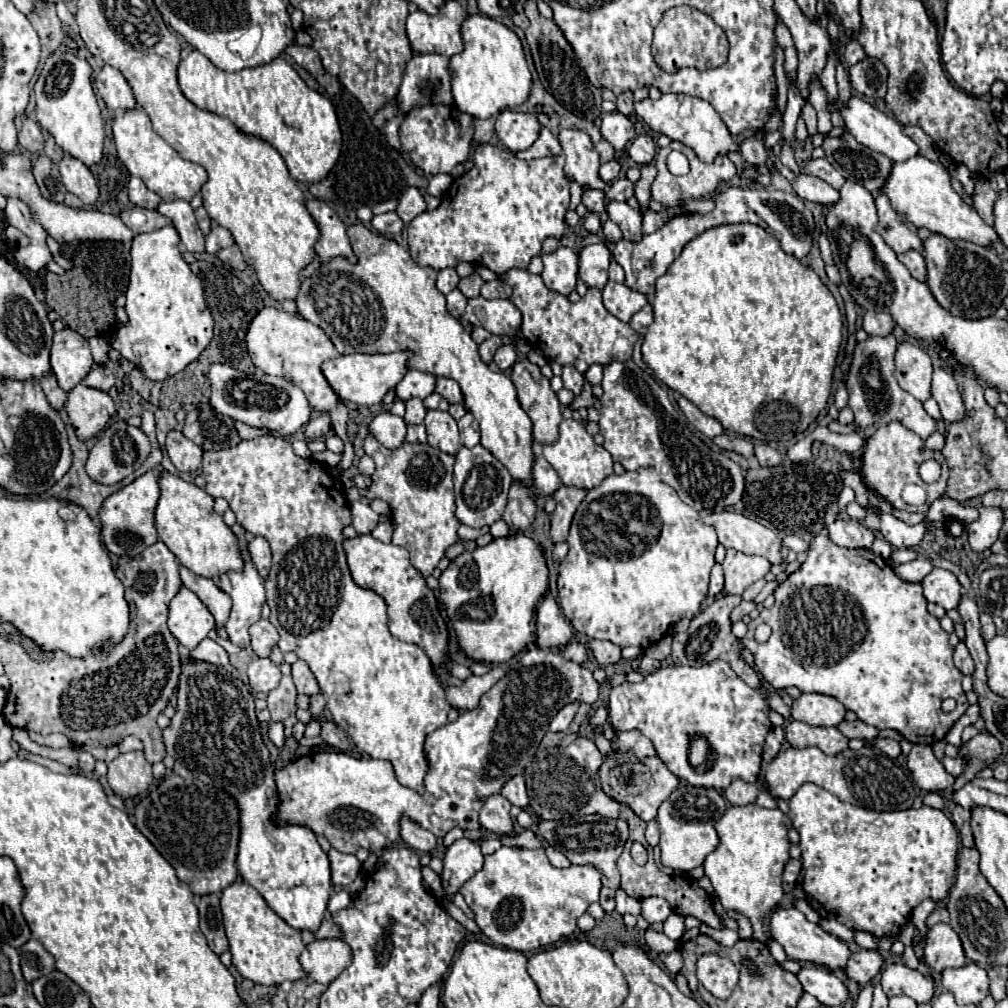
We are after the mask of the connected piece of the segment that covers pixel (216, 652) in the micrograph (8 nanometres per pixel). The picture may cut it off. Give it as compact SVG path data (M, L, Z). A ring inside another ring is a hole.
M204 639L196 649L192 649L190 651L190 659L192 661L220 665L220 667L226 667L228 665L228 653L224 651L224 647L220 647L212 639Z

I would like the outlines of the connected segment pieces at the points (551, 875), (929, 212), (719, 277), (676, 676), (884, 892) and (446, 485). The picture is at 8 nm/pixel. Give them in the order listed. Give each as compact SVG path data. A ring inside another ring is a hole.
M500 847L492 855L484 857L484 867L462 885L460 893L464 895L468 907L472 909L476 925L494 945L502 945L520 953L530 953L540 951L572 935L578 929L576 925L578 917L584 915L588 907L600 899L600 889L602 889L600 873L594 867L572 865L568 869L558 869L550 863L544 847L540 849Z
M916 155L904 163L894 163L892 171L880 191L884 195L888 195L892 207L898 213L904 213L906 219L916 227L926 227L932 233L940 233L948 239L964 239L964 241L972 241L972 243L984 245L984 247L990 241L998 239L994 227L988 227L980 219L976 209L966 205L962 201L962 197L952 189L948 171L942 165L932 163L922 155Z
M740 223L740 225L720 225L704 231L682 249L680 257L668 267L668 271L656 281L654 301L650 301L654 309L654 321L648 327L642 341L642 359L654 371L654 375L666 383L670 389L678 391L682 397L692 401L704 415L714 417L722 423L726 431L736 431L740 435L764 441L764 443L784 443L804 433L808 425L826 409L828 397L832 393L832 375L838 359L838 351L842 345L842 315L826 285L820 277L806 265L802 265L796 257L786 255L778 241L762 227Z
M718 659L698 667L660 667L646 675L642 683L612 687L608 707L614 727L642 731L654 743L662 763L694 787L726 789L738 777L754 783L760 773L764 739L772 727L768 707L760 693L748 687L726 661ZM696 735L706 737L712 749L710 765L702 773L688 761L688 745Z
M804 783L788 801L788 805L788 817L792 819L794 829L800 833L802 863L806 867L802 887L806 891L808 903L822 919L836 919L852 927L854 931L866 931L874 935L898 935L900 927L910 921L910 911L918 903L922 903L926 897L932 897L934 901L946 899L956 875L958 833L952 821L942 811L920 807L878 813L856 807L852 803L844 803L836 795L814 783Z
M368 433L364 441L364 451L370 455L376 463L376 471L372 475L372 487L368 489L366 497L380 497L384 499L390 509L392 509L392 523L394 523L394 535L392 543L398 547L404 547L410 553L410 563L424 575L428 577L434 567L440 563L444 557L446 549L458 541L456 529L460 527L460 521L454 515L454 484L453 484L453 466L455 457L442 453L440 449L430 447L428 443L402 443L398 449L386 449L382 443L376 441L372 433Z

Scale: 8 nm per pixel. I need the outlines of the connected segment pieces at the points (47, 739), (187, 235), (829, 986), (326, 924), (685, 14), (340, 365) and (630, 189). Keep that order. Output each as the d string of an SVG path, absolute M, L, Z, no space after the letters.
M30 732L29 737L34 742L40 743L40 745L48 745L48 747L54 747L54 749L58 749L58 747L68 747L68 745L70 745L70 739L68 739L66 735L62 735L62 733L49 734L43 737L35 732Z
M162 201L156 209L164 217L172 221L176 227L180 238L178 245L181 253L203 253L204 252L204 235L198 229L194 209L190 207L188 201Z
M804 965L798 971L798 979L804 991L814 995L824 1005L838 1007L848 997L846 985L836 975L832 975L828 969L818 969L816 965Z
M324 919L320 929L314 933L314 937L318 941L322 941L322 939L338 939L340 933L338 933L338 929L334 929L334 925L330 925L330 919Z
M680 5L672 7L664 13L662 21L658 23L654 31L654 43L652 43L652 53L656 63L666 69L674 71L680 67L696 67L700 71L704 69L714 69L726 63L728 59L728 39L722 27L718 27L710 17L700 13L694 7Z
M400 351L400 353L390 353L390 355L362 355L362 353L350 353L350 355L340 355L336 359L324 361L322 363L322 373L334 393L342 401L352 401L358 405L372 407L380 403L390 387L394 387L400 379L402 373L406 373L406 359L410 353Z
M628 179L614 181L614 185L610 185L610 189L606 191L606 201L610 201L610 199L628 201L630 197L634 197L634 183Z

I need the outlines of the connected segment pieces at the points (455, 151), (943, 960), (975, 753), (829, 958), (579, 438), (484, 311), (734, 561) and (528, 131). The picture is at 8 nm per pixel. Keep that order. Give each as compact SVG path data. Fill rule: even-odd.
M430 105L422 109L412 109L406 113L400 125L400 143L404 153L420 167L426 175L450 173L458 163L464 163L470 155L470 141L474 135L472 117L466 113L458 113L458 109L444 105Z
M938 923L926 933L924 963L936 973L946 967L964 967L968 963L960 937L948 923Z
M978 717L978 721L973 725L977 729L980 729L980 735L974 737L974 739L970 739L968 743L964 743L962 749L960 749L960 755L970 755L970 763L968 763L966 771L955 780L953 785L954 790L960 790L968 781L972 781L974 775L976 775L976 771L988 767L986 763L992 763L1000 755L1000 751L1002 751L998 739L994 739L990 733L986 733L982 717Z
M796 907L774 909L768 919L768 929L770 929L770 937L784 947L788 959L812 961L818 965L826 965L828 969L842 969L850 957L850 949L844 941L828 935L826 931L822 931L820 925L810 923Z
M564 419L560 423L558 441L550 445L542 445L542 455L556 469L562 483L568 487L574 485L580 489L592 489L592 487L598 487L608 475L612 475L610 453L602 445L596 445L592 435L584 429L584 425L574 419Z
M468 299L462 315L472 327L484 327L492 335L510 335L520 329L522 315L508 299Z
M736 549L726 551L726 559L724 559L722 567L724 567L724 575L726 575L724 591L730 595L742 595L746 587L756 583L770 571L768 559L746 555Z
M502 111L496 121L496 135L498 139L512 151L526 151L538 139L542 125L532 113L516 113L516 111Z

